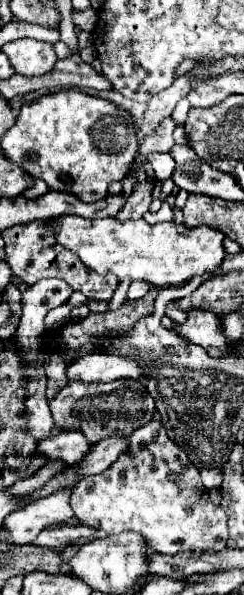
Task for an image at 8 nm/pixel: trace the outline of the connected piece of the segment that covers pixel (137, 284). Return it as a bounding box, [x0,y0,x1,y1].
[127,281,153,301]

